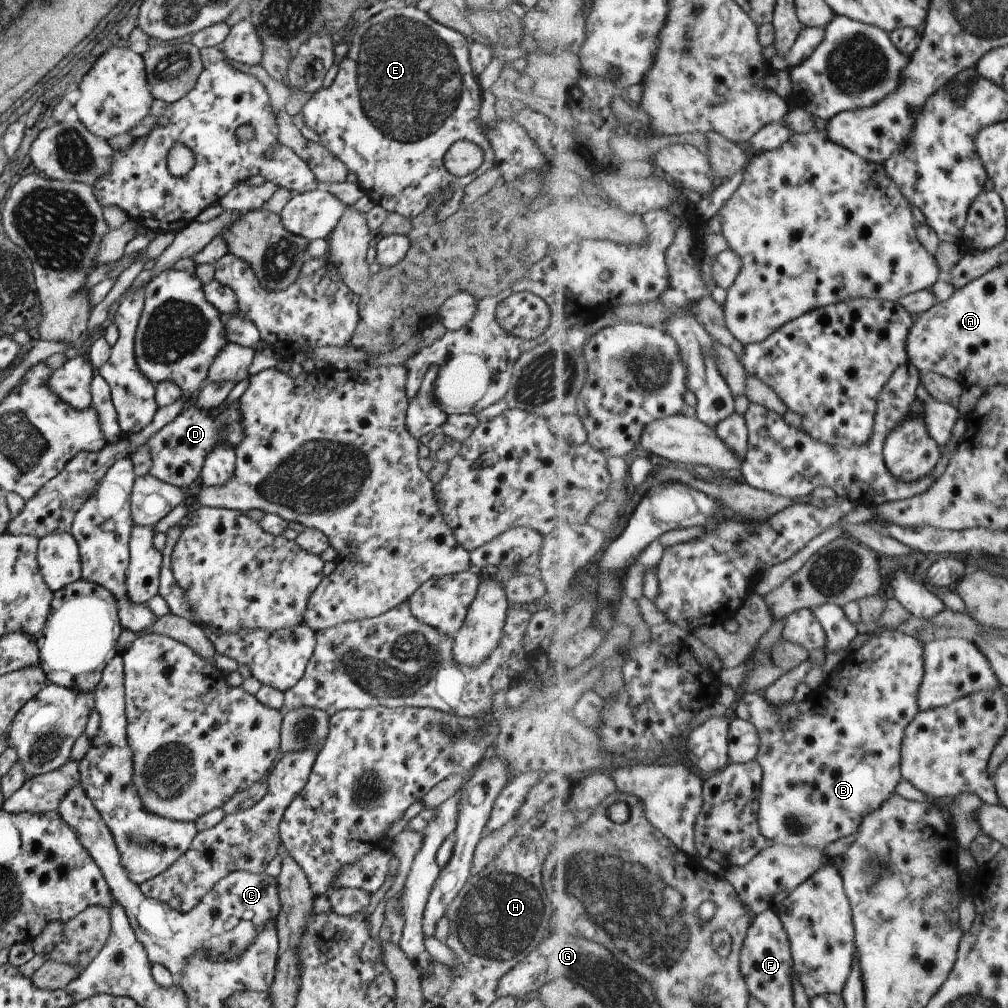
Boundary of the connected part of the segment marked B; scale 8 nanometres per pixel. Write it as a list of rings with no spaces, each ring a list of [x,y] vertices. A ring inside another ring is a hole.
[[[882,629],[880,633],[865,641],[856,654],[853,654],[853,658],[849,656],[849,660],[845,662],[847,664],[845,668],[837,671],[833,676],[827,677],[801,701],[789,701],[782,704],[780,709],[774,710],[774,704],[766,699],[765,694],[745,693],[741,697],[737,697],[736,716],[752,722],[758,728],[762,738],[762,745],[756,758],[764,768],[758,821],[761,832],[771,839],[773,844],[827,848],[831,842],[837,842],[839,838],[847,838],[853,832],[857,832],[867,816],[879,810],[886,800],[896,794],[895,790],[897,790],[901,778],[904,778],[902,775],[902,742],[906,738],[907,728],[921,711],[917,696],[919,696],[919,686],[925,676],[925,656],[923,654],[925,654],[923,643],[918,638],[896,629]]]

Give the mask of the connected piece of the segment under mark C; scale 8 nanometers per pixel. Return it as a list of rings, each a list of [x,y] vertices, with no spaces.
[[[79,785],[66,791],[56,812],[71,827],[71,830],[75,831],[75,836],[77,836],[81,846],[97,863],[105,882],[110,888],[114,902],[121,905],[134,935],[143,945],[149,964],[157,963],[164,966],[175,979],[182,976],[186,961],[195,951],[202,951],[211,959],[237,959],[255,940],[266,922],[275,924],[280,909],[276,877],[269,876],[265,872],[259,874],[248,873],[247,871],[230,872],[227,876],[221,878],[219,882],[216,882],[212,889],[208,890],[191,910],[186,913],[181,910],[176,911],[167,903],[146,897],[139,890],[139,885],[129,880],[126,870],[120,865],[119,855],[107,825],[100,818],[91,800],[87,798],[84,790]]]

